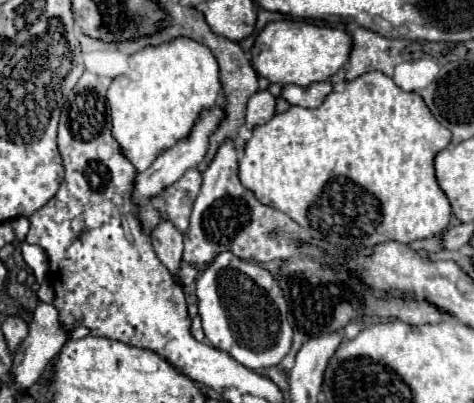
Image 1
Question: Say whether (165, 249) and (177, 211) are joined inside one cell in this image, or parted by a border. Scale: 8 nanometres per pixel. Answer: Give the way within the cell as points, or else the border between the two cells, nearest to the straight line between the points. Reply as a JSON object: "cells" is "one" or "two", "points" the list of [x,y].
{"cells":"two","points":[[149,232],[154,229],[155,224],[162,217],[165,217],[169,218],[176,226],[176,229],[183,234]]}

